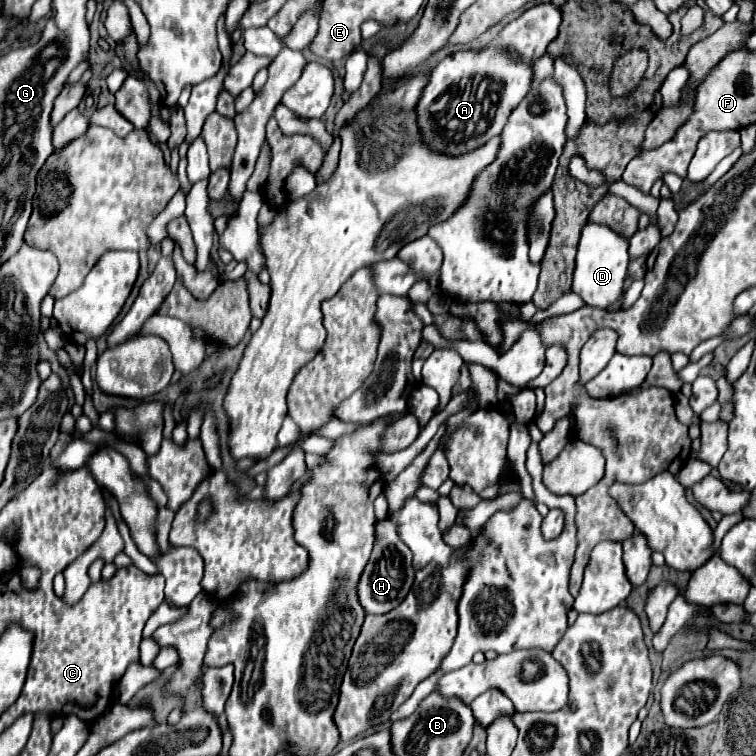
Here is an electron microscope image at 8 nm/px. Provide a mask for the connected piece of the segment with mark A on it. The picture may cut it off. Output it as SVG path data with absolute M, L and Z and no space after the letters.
M487 47L481 51L457 51L445 57L429 75L429 81L415 107L417 127L423 143L443 155L465 155L497 137L509 113L521 103L531 87L533 69L517 55Z

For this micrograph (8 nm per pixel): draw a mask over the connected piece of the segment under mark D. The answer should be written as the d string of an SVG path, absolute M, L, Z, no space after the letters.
M587 223L579 241L577 267L573 277L573 293L577 293L585 301L585 305L609 309L611 305L621 301L623 283L627 277L627 263L629 263L627 247L629 241L623 239L621 235L615 235L615 231L611 231L609 227Z

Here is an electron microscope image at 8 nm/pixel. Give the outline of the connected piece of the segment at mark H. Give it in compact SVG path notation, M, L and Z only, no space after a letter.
M385 519L379 521L375 527L375 547L371 551L371 559L367 561L367 567L363 569L363 575L359 577L359 603L367 613L387 613L393 607L397 607L405 595L409 593L413 585L413 567L411 567L411 551L409 547L399 539L397 527L393 521Z

